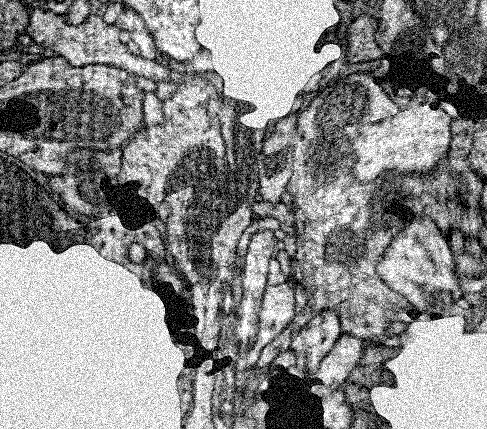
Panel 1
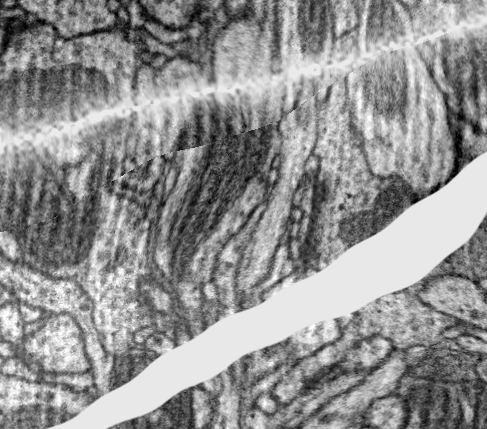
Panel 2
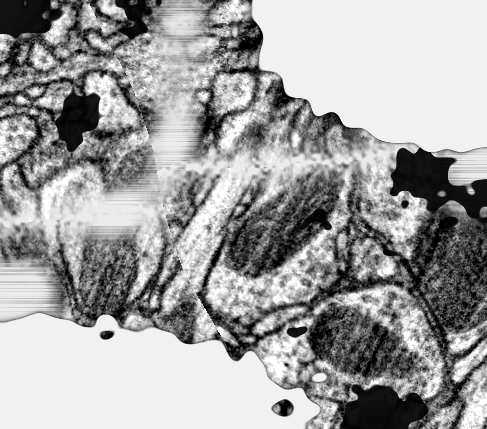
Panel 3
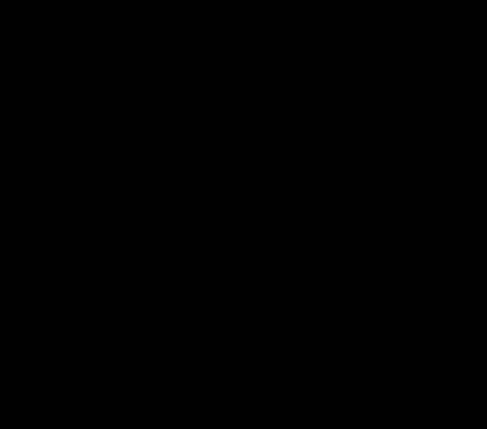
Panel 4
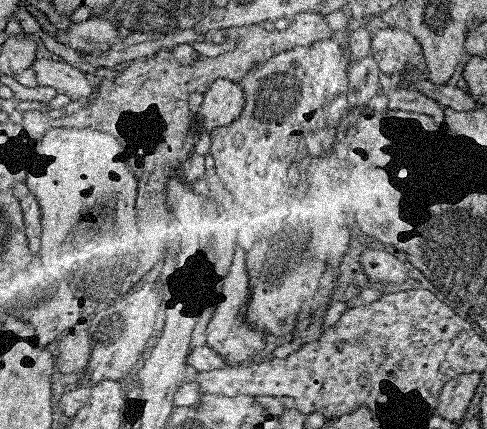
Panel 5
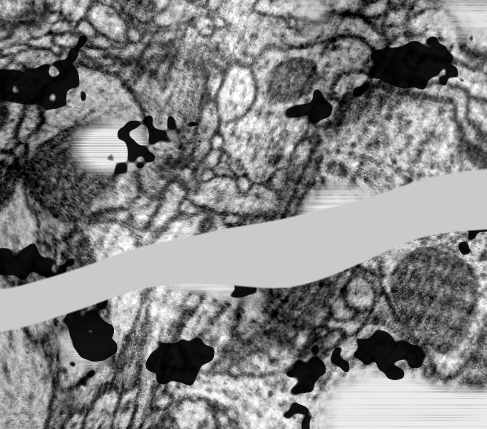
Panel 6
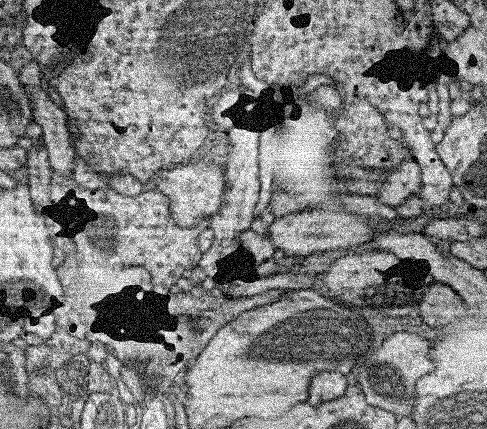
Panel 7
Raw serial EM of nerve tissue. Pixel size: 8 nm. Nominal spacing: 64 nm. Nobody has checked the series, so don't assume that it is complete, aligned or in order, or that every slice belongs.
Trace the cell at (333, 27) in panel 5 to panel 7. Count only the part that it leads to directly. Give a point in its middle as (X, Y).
(1, 180)

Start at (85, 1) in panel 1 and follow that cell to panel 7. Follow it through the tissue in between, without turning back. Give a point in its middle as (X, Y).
(448, 21)

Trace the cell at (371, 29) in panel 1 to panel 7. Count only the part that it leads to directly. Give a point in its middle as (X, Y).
(440, 306)

